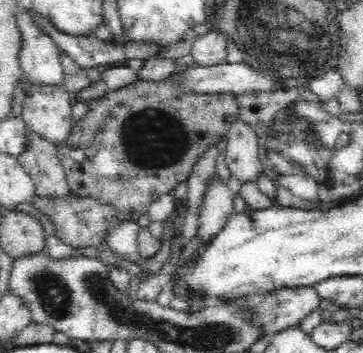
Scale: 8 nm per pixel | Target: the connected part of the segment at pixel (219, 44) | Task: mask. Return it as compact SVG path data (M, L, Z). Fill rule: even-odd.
M216 30L206 32L197 38L192 46L191 56L198 66L224 63L227 56L227 36Z

